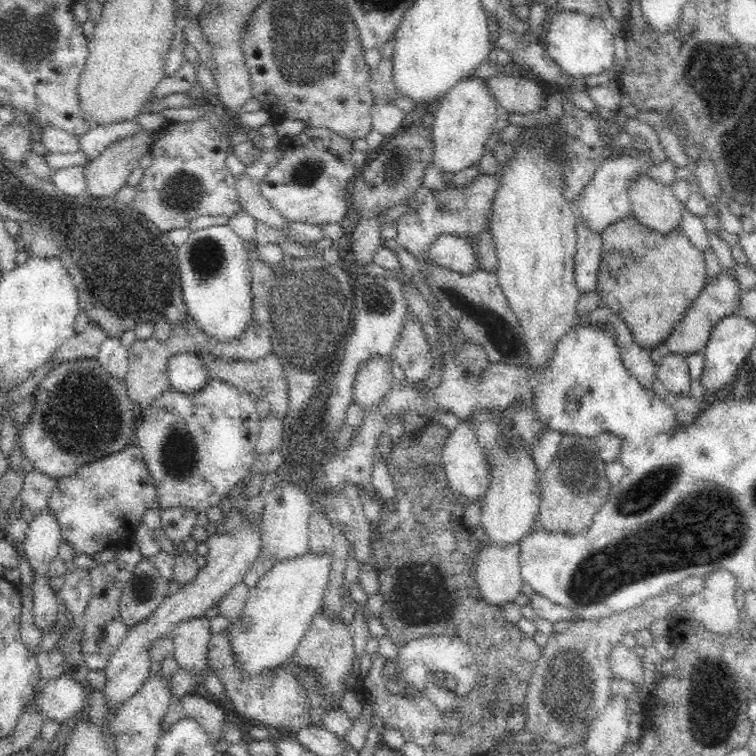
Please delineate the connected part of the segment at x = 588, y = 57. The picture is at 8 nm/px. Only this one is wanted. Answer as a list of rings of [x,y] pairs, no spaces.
[[[567,11],[554,15],[543,32],[545,51],[564,72],[574,78],[588,78],[606,72],[614,65],[614,34],[593,15]]]

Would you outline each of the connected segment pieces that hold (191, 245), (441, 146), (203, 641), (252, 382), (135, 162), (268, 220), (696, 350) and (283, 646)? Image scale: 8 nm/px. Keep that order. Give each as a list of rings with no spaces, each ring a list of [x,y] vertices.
[[[228,225],[204,227],[195,230],[188,241],[177,248],[182,299],[187,316],[218,345],[240,341],[246,330],[255,322],[254,296],[252,295],[251,261],[243,248],[243,240]]]
[[[480,75],[469,77],[458,82],[433,109],[433,128],[431,130],[434,149],[433,163],[440,170],[460,172],[471,164],[480,161],[485,151],[486,140],[497,131],[494,127],[501,108],[496,101],[494,91],[490,89],[488,80]]]
[[[206,617],[180,622],[172,632],[174,656],[179,668],[189,670],[198,685],[206,681],[206,676],[213,672],[208,659],[208,644],[212,640],[210,621]]]
[[[273,353],[268,354],[265,358],[256,361],[235,361],[224,360],[216,361],[208,355],[201,355],[200,360],[205,364],[215,378],[226,381],[236,388],[243,389],[251,394],[255,400],[263,399],[268,406],[272,415],[285,418],[289,408],[288,383],[285,372],[281,366],[280,360]]]
[[[159,130],[137,131],[133,136],[118,139],[112,143],[90,166],[84,169],[88,196],[96,198],[114,197],[120,188],[128,184],[130,174],[139,167],[144,156],[152,155],[152,148],[158,142]]]
[[[246,173],[240,181],[235,182],[237,195],[244,199],[247,215],[252,216],[256,222],[259,221],[270,226],[270,229],[282,233],[286,239],[289,239],[291,228],[289,222],[259,195],[258,185],[252,186]]]
[[[728,272],[722,273],[717,279],[709,278],[703,294],[696,298],[696,302],[692,306],[688,307],[684,316],[668,335],[668,339],[661,345],[664,352],[680,357],[704,355],[716,324],[728,315],[739,314],[742,290],[739,288],[736,276],[730,275]]]
[[[308,551],[275,565],[250,589],[246,610],[234,618],[227,629],[232,633],[236,661],[242,673],[265,671],[288,661],[308,630],[324,602],[328,582],[332,578],[334,553]]]

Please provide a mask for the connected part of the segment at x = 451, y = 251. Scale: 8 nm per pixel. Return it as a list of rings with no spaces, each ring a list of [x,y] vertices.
[[[442,236],[429,247],[428,256],[442,269],[464,277],[479,270],[477,248],[466,239]]]

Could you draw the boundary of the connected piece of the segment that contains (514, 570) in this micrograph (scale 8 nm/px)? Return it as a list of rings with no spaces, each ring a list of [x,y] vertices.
[[[519,545],[508,548],[482,546],[477,556],[475,583],[482,598],[496,608],[514,604],[523,585],[519,571]]]

